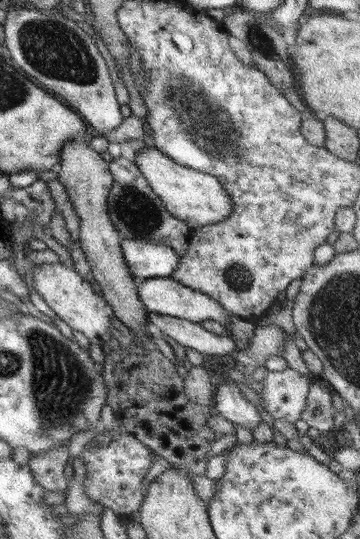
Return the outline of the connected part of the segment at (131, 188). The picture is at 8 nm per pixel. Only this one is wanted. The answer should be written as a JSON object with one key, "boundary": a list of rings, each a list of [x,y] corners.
{"boundary":[[[122,156],[114,158],[108,164],[110,173],[114,175],[114,184],[108,194],[108,215],[122,238],[137,238],[156,243],[164,243],[182,259],[188,249],[189,236],[192,229],[184,221],[172,217],[163,206],[162,199],[150,188],[146,177],[142,175],[138,165]]]}

